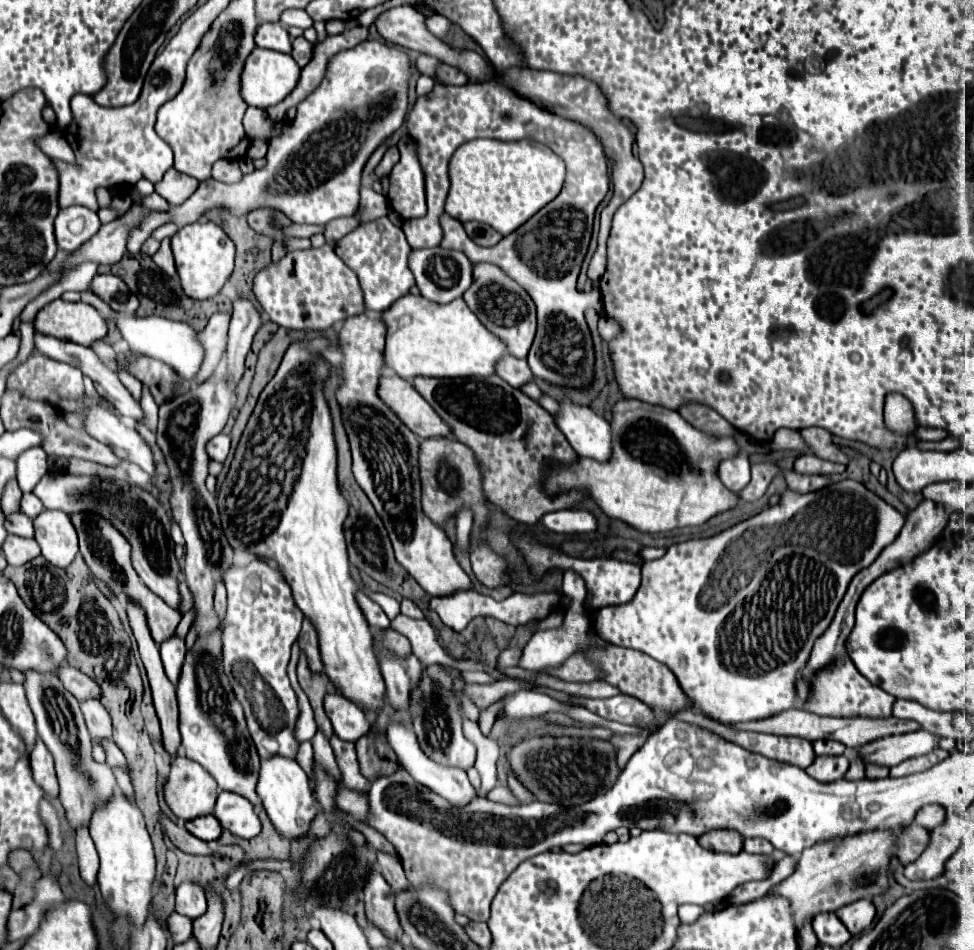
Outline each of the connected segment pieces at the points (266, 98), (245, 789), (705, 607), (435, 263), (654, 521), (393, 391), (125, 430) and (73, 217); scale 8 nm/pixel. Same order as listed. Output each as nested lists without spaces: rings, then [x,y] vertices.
[[[254,48],[246,60],[244,74],[242,74],[242,98],[246,100],[248,106],[266,110],[282,102],[296,88],[298,80],[300,80],[300,66],[296,64],[296,60],[292,60],[290,54]]]
[[[216,584],[214,608],[220,624],[214,632],[196,638],[192,648],[186,652],[176,688],[182,746],[186,750],[186,756],[204,766],[204,770],[218,782],[222,790],[242,794],[252,804],[256,804],[258,796],[254,792],[254,786],[258,784],[260,756],[252,744],[252,736],[244,720],[244,710],[240,708],[240,702],[236,700],[232,686],[228,684],[228,676],[224,676],[222,668],[222,620],[226,612],[224,584]]]
[[[856,480],[832,482],[808,494],[784,488],[776,506],[712,538],[674,544],[662,558],[644,562],[642,584],[636,564],[612,558],[570,558],[558,550],[532,544],[530,536],[522,530],[516,530],[512,536],[522,548],[535,581],[550,567],[572,568],[584,578],[592,608],[600,608],[594,616],[594,628],[602,640],[626,644],[664,662],[676,674],[694,708],[724,724],[736,724],[764,720],[796,708],[798,674],[806,666],[814,642],[828,630],[850,580],[862,568],[870,566],[882,548],[894,542],[904,524],[906,518],[894,506]]]
[[[446,248],[412,250],[408,266],[416,278],[416,286],[420,288],[420,294],[424,294],[424,298],[438,304],[448,304],[460,298],[472,284],[472,262],[468,260],[468,256],[456,250],[446,250]]]
[[[620,400],[614,406],[612,448],[614,456],[610,462],[580,458],[568,468],[556,468],[546,480],[548,492],[556,494],[560,490],[584,488],[588,490],[588,496],[592,496],[596,504],[604,510],[604,514],[608,514],[614,520],[622,520],[642,532],[668,532],[684,526],[702,526],[712,516],[722,514],[738,504],[738,494],[730,492],[718,476],[720,462],[738,452],[736,442],[730,436],[710,436],[694,428],[676,410],[646,404],[642,400]]]
[[[400,376],[380,378],[380,398],[400,416],[400,420],[420,438],[452,436],[452,428],[436,416],[434,408]]]
[[[94,406],[86,416],[86,430],[98,442],[110,446],[122,460],[138,464],[150,476],[156,476],[156,462],[152,448],[144,442],[136,428],[128,428],[116,414]]]
[[[84,206],[62,208],[56,216],[56,242],[62,250],[76,250],[88,242],[100,230],[100,218],[96,212]]]

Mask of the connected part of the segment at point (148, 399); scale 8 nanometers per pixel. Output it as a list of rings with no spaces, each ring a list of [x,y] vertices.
[[[142,386],[142,397],[140,404],[145,413],[144,423],[149,426],[148,428],[155,432],[158,424],[158,410],[159,406],[154,402],[153,397],[147,386]]]

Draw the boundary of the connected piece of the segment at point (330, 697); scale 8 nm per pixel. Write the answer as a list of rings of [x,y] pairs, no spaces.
[[[326,694],[324,710],[334,726],[336,736],[346,742],[356,742],[360,736],[370,732],[370,722],[364,710],[348,698],[342,698],[338,694]]]

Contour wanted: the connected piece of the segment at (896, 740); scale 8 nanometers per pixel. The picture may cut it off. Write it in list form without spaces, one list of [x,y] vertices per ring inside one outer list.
[[[916,730],[908,734],[898,734],[898,736],[886,736],[870,744],[864,744],[858,748],[858,756],[864,758],[864,762],[874,762],[874,764],[892,768],[902,760],[924,756],[936,750],[938,740],[940,736],[934,736],[932,732]]]

